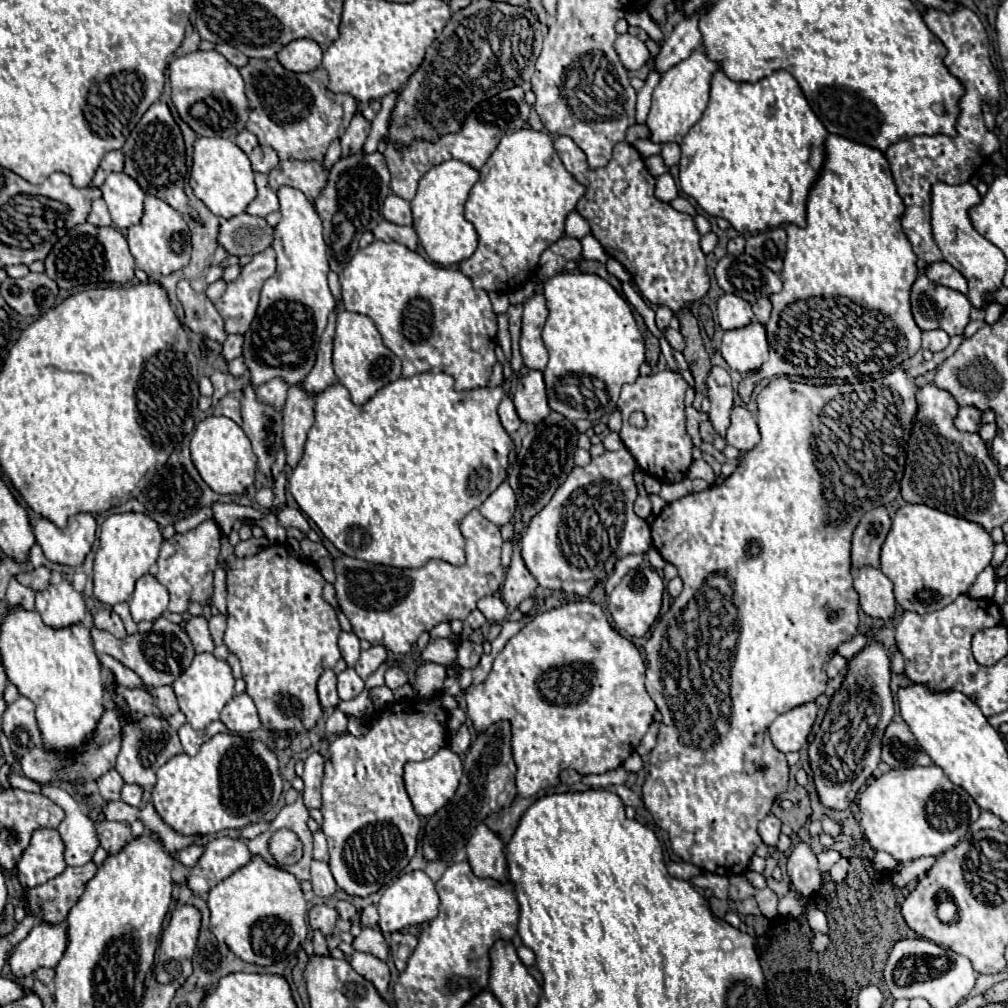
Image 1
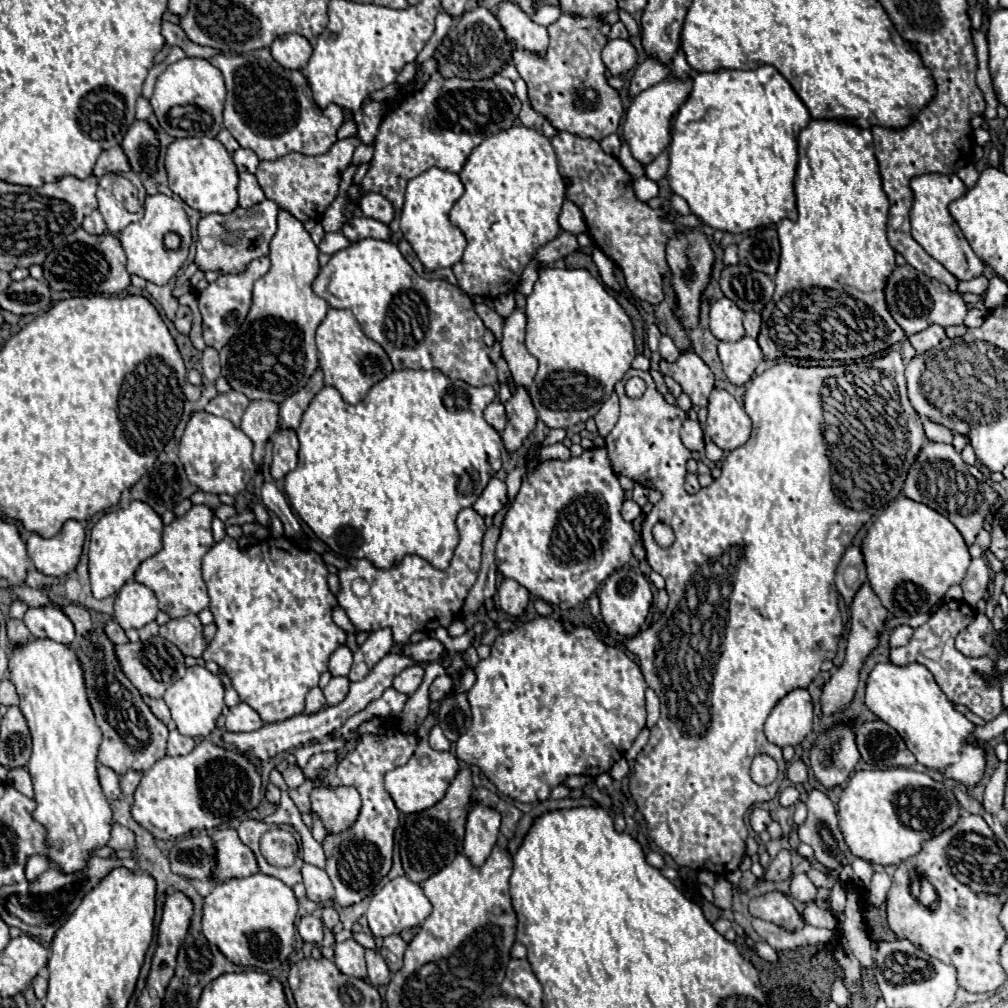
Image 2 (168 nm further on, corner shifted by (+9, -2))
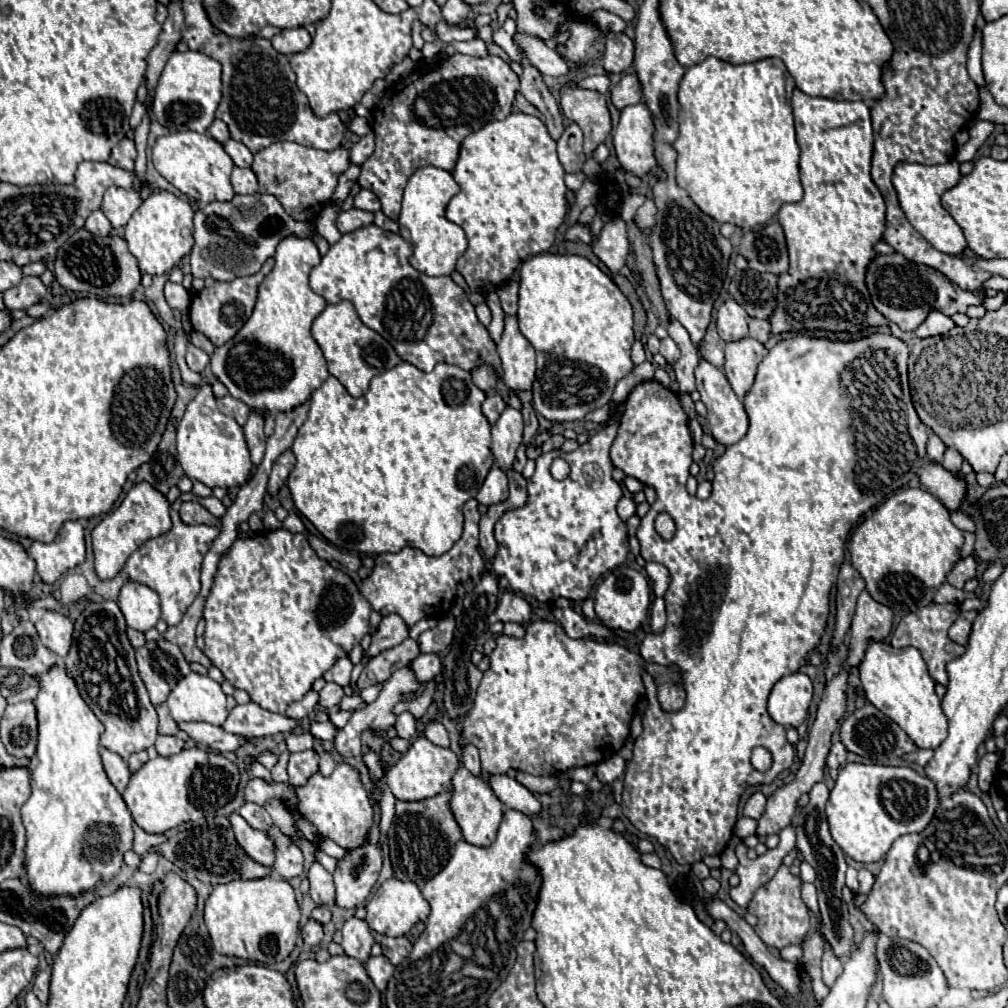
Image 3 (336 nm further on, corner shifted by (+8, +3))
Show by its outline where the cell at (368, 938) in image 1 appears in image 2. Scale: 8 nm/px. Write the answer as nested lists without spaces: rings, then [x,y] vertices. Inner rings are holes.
[[[378,950],[366,952],[366,964],[368,964],[366,978],[372,986],[386,986],[390,982],[390,968]]]

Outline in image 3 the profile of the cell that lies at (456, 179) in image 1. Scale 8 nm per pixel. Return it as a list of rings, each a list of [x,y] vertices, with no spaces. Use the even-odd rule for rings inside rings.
[[[431,165],[417,169],[407,181],[403,209],[397,223],[401,229],[401,237],[405,237],[411,243],[413,267],[425,275],[451,275],[455,271],[457,259],[467,249],[465,231],[445,217],[445,207],[449,205],[451,197],[457,195],[457,191],[459,187],[453,175],[445,169]]]

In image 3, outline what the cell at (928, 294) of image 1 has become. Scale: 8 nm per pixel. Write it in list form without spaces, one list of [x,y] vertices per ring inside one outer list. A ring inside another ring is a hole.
[[[877,255],[867,269],[867,287],[873,299],[873,305],[879,313],[883,313],[889,321],[897,323],[903,331],[915,331],[929,311],[941,311],[951,317],[955,313],[965,313],[971,305],[981,305],[983,297],[971,291],[961,291],[953,285],[945,275],[927,265],[917,265],[903,255]]]

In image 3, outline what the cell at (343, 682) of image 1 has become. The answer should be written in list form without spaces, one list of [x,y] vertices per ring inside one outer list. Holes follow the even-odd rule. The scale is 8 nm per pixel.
[[[325,683],[325,687],[319,691],[319,705],[331,709],[335,705],[339,705],[343,697],[343,687],[337,683]]]

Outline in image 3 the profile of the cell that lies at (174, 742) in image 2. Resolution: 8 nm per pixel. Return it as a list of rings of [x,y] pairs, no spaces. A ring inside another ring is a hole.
[[[159,735],[159,737],[157,737],[155,751],[157,751],[159,755],[163,755],[163,757],[175,755],[175,753],[179,753],[179,751],[183,751],[183,749],[185,749],[185,741],[181,741],[181,739],[175,737],[175,735]]]

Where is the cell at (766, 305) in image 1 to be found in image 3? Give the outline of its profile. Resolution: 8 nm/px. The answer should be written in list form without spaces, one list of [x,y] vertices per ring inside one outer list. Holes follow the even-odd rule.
[[[749,317],[749,337],[757,339],[759,343],[765,343],[769,339],[769,321]]]

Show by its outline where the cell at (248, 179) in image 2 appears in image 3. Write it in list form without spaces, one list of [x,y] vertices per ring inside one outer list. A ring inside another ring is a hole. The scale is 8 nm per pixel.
[[[235,167],[233,175],[231,175],[231,183],[233,183],[235,193],[239,193],[239,195],[255,195],[259,191],[257,177],[253,175],[251,169]]]

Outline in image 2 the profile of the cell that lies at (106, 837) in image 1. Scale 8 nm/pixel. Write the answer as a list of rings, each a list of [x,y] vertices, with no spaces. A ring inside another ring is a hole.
[[[114,824],[108,846],[112,846],[114,850],[136,850],[136,836],[132,830],[128,830],[120,824]]]

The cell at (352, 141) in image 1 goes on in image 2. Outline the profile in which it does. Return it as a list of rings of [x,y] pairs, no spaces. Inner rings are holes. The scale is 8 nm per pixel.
[[[346,138],[346,140],[338,140],[326,154],[320,154],[320,156],[304,156],[300,152],[290,152],[278,160],[260,162],[256,170],[258,184],[262,186],[266,198],[278,202],[282,210],[290,212],[300,222],[306,222],[306,220],[320,222],[324,210],[334,202],[338,194],[340,176],[348,168],[354,148],[358,144],[360,144],[358,138]]]

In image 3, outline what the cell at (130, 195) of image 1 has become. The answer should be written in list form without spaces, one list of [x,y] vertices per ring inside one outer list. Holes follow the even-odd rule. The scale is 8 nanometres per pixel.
[[[107,187],[103,195],[101,211],[111,221],[115,229],[127,225],[129,217],[141,207],[143,199],[139,195],[139,189],[123,189],[123,187]]]

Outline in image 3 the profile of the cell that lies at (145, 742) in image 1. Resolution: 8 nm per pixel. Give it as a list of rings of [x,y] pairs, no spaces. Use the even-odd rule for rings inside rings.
[[[115,601],[89,603],[75,621],[73,645],[65,657],[67,671],[75,679],[81,697],[105,725],[101,745],[125,761],[129,755],[155,747],[159,717],[137,673],[135,651],[125,635],[125,619]]]

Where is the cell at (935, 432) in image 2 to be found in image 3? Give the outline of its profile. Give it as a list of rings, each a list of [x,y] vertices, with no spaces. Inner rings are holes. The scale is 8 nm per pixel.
[[[929,435],[929,443],[927,443],[927,455],[929,455],[929,461],[941,461],[943,459],[943,453],[945,453],[945,443],[941,443],[941,437],[939,435]]]

